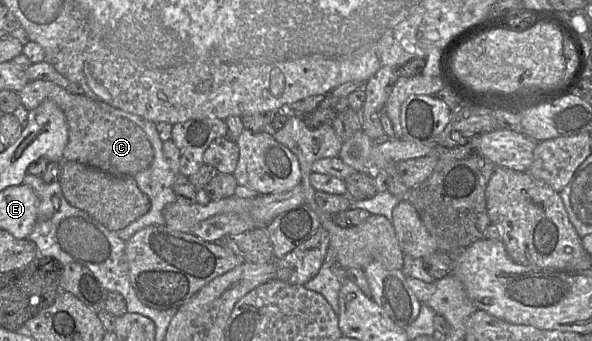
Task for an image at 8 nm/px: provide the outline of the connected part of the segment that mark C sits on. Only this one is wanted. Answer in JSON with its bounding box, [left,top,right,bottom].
[19,80,154,176]

